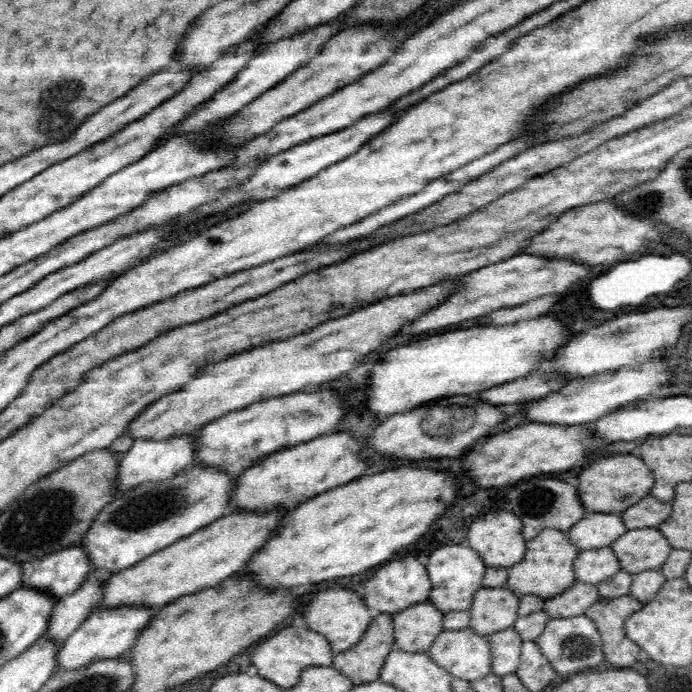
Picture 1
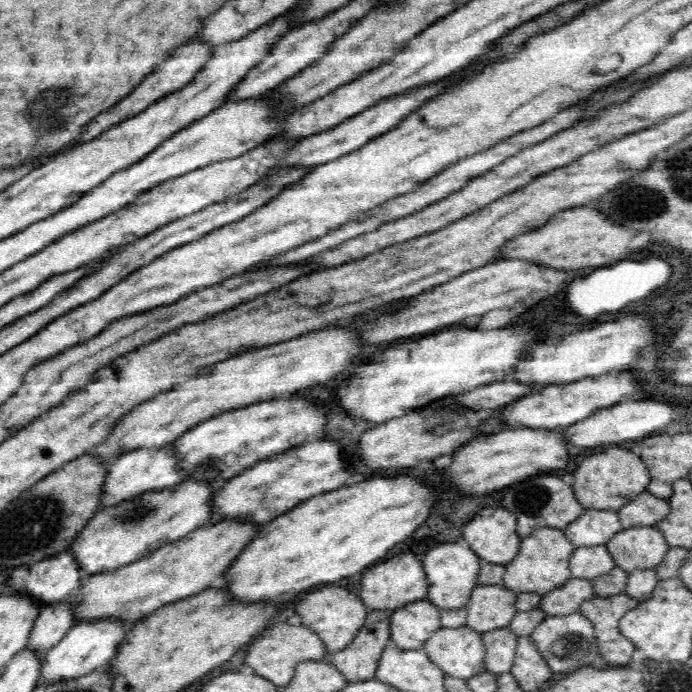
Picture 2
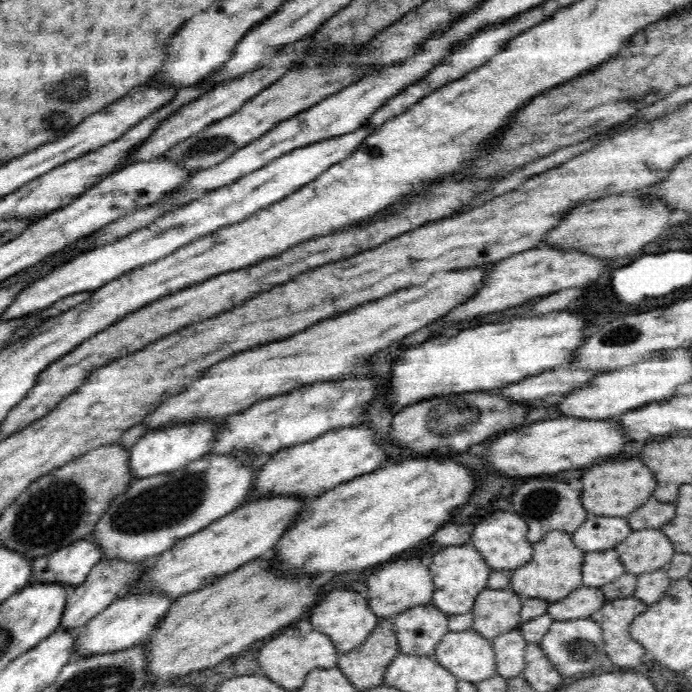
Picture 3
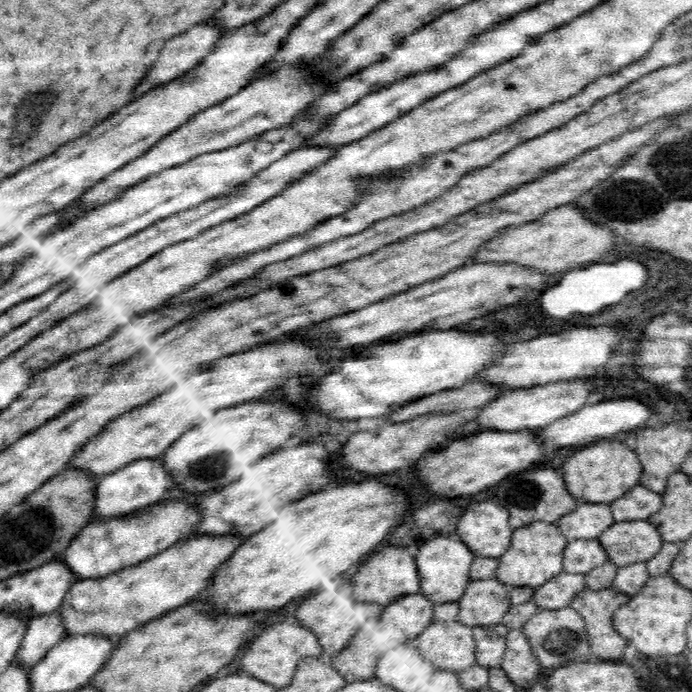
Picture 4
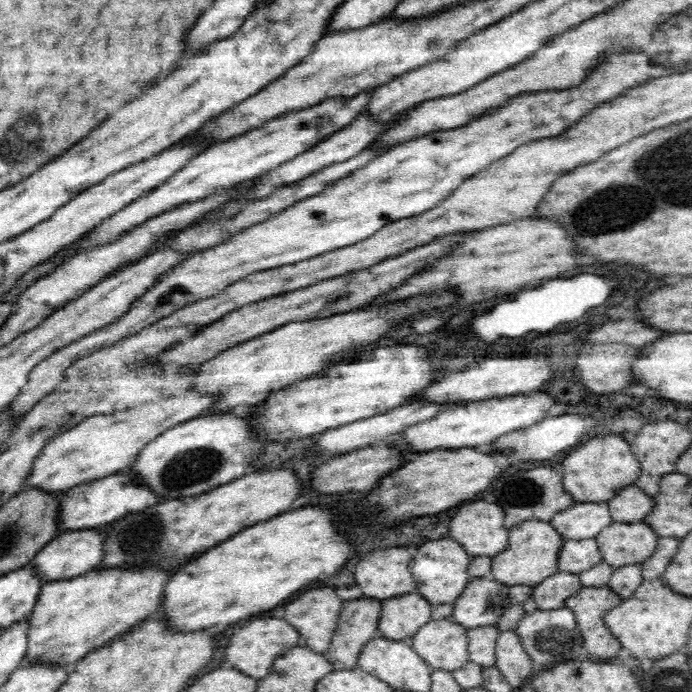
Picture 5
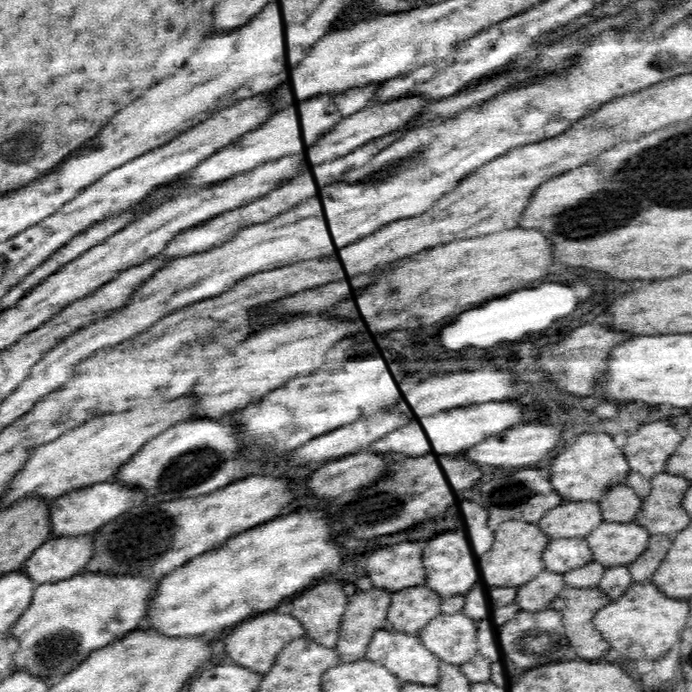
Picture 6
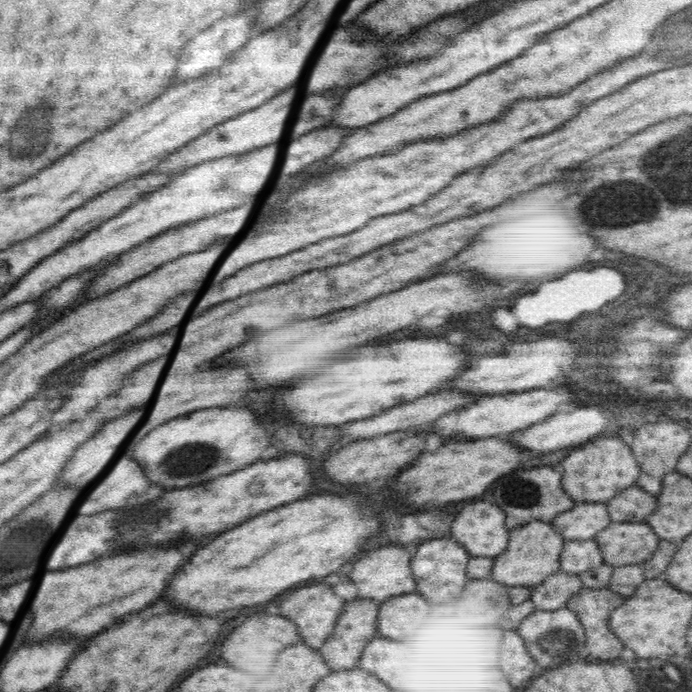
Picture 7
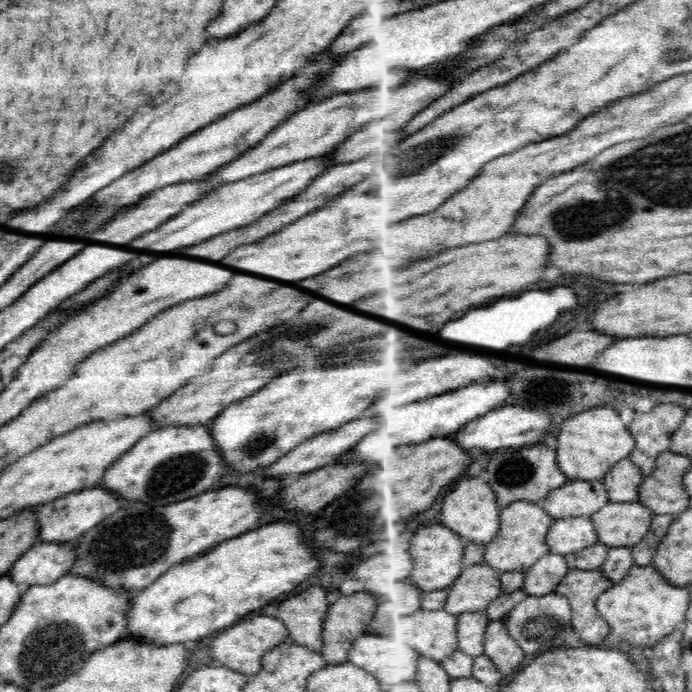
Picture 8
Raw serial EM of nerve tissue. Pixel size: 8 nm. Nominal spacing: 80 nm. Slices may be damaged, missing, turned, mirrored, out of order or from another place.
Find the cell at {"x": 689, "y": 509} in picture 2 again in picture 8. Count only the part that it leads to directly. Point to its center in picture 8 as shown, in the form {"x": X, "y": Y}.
{"x": 663, "y": 493}

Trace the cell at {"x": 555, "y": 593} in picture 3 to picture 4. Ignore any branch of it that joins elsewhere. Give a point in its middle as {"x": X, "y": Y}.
{"x": 535, "y": 554}

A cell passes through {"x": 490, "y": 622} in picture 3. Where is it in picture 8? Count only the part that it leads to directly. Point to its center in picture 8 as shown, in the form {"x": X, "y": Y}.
{"x": 478, "y": 586}

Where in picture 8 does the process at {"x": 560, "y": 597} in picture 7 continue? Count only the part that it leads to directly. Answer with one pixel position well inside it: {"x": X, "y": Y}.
{"x": 541, "y": 579}

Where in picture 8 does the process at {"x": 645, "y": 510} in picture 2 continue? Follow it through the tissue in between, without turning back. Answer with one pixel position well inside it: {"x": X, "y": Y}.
{"x": 624, "y": 481}

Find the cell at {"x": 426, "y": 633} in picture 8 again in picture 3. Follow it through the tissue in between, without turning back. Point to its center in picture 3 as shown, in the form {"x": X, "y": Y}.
{"x": 468, "y": 657}

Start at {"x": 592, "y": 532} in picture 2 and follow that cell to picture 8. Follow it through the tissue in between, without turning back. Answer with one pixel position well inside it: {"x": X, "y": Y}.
{"x": 576, "y": 499}

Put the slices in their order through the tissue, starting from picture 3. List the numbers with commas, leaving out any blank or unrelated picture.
3, 1, 2, 4, 7, 5, 6, 8

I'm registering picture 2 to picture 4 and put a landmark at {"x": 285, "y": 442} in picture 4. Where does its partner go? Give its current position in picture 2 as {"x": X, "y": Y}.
{"x": 289, "y": 446}

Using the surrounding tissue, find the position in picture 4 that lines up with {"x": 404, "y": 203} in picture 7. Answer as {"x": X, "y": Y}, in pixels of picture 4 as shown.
{"x": 410, "y": 204}

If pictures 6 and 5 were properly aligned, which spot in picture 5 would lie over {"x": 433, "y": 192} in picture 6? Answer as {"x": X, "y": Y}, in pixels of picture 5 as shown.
{"x": 443, "y": 189}

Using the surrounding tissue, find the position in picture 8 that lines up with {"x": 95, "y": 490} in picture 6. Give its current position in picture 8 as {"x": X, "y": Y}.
{"x": 92, "y": 491}

